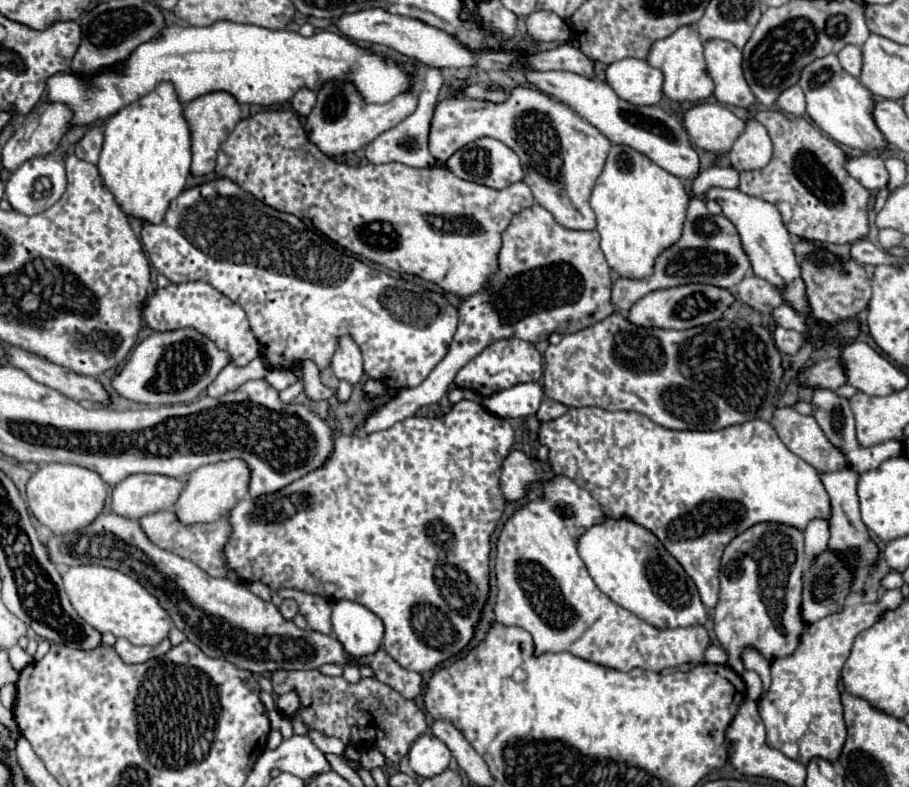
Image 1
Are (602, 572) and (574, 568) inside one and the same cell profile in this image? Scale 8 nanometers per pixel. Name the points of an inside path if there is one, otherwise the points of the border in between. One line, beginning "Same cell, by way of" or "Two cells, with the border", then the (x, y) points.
Two cells, with the border (578, 541), (577, 552), (580, 554), (580, 559), (586, 564), (590, 577), (598, 586), (598, 589), (611, 599)

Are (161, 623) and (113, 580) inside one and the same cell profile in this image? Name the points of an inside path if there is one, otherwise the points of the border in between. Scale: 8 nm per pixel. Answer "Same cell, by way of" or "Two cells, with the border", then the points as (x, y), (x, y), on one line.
Same cell, by way of (158, 624)

